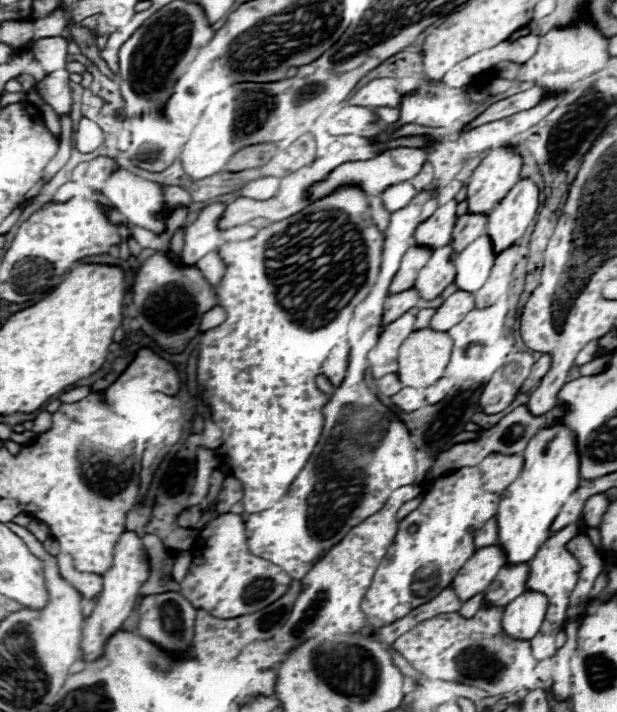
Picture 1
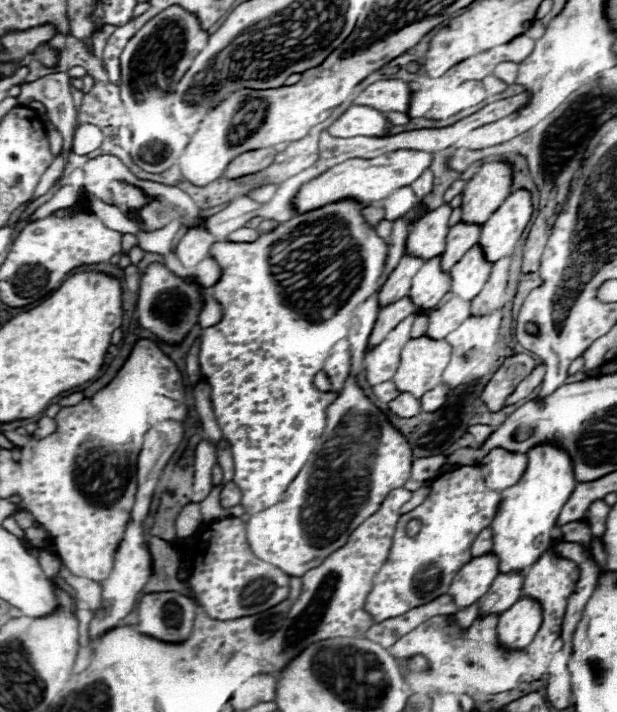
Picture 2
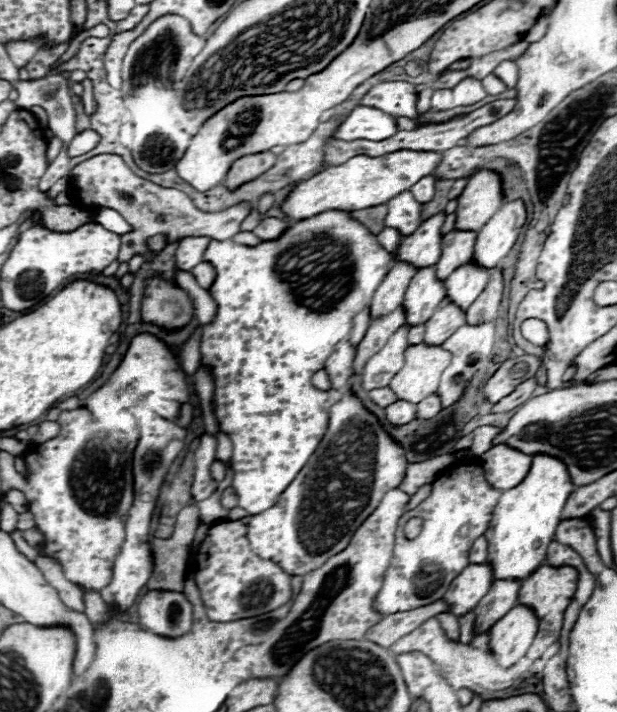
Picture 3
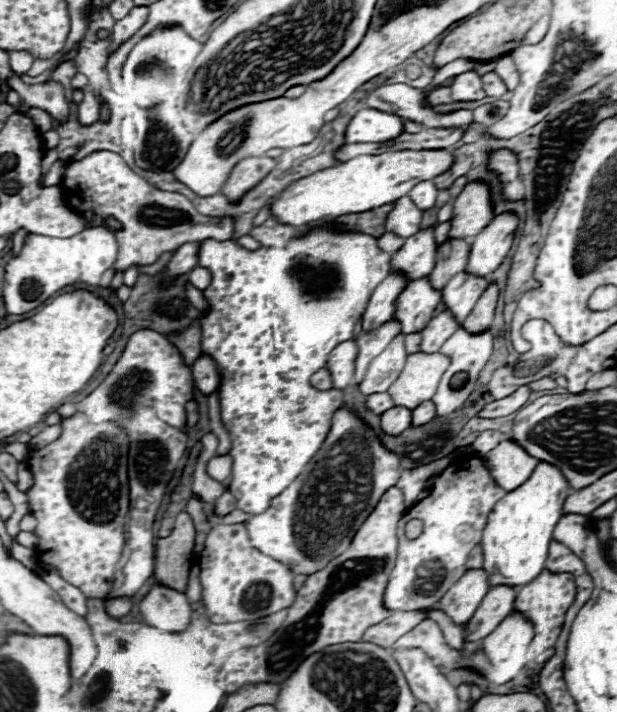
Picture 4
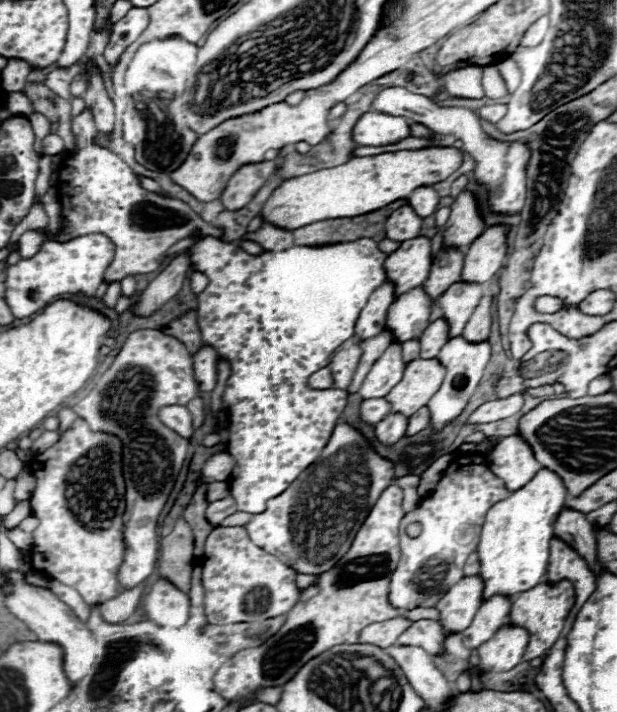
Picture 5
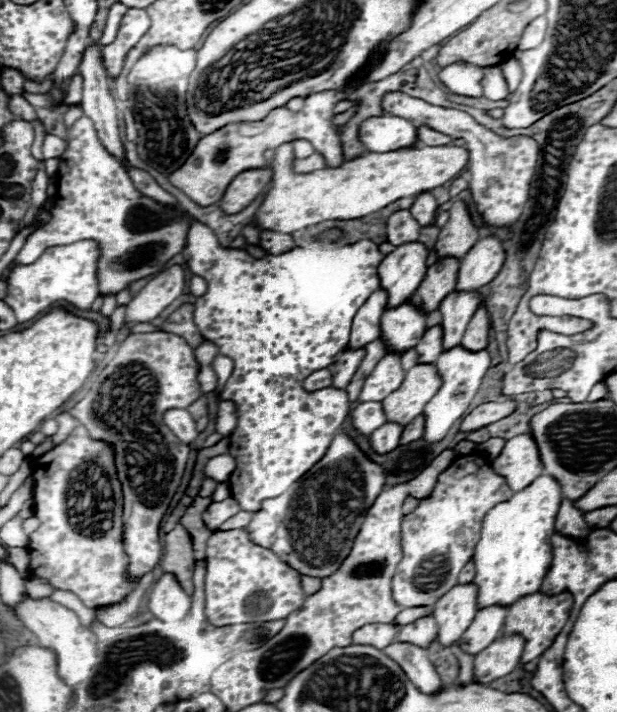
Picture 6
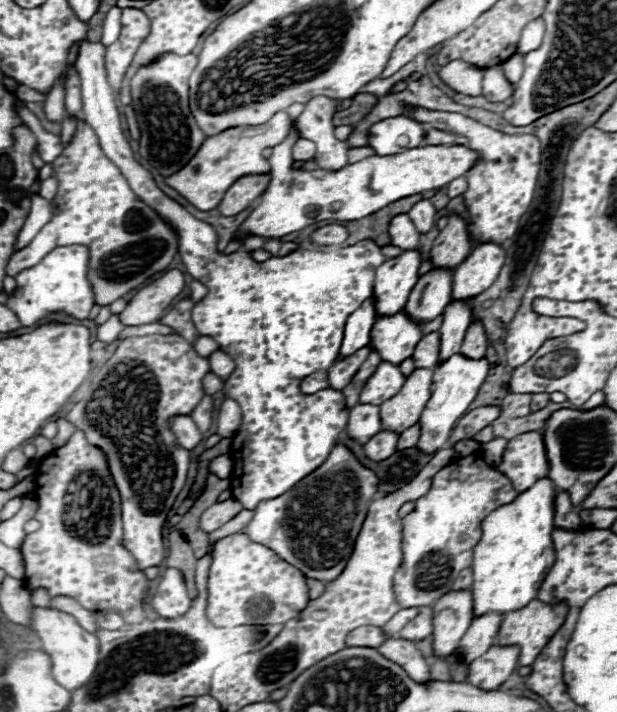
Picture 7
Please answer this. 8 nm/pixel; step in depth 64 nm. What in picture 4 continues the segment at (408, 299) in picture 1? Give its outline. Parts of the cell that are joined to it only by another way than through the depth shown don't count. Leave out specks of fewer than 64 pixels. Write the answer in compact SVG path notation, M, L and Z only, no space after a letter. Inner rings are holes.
M396 320L386 322L374 332L362 332L354 342L358 346L358 358L356 358L356 372L352 378L352 384L358 386L368 370L368 364L392 342L392 338L400 332L400 324Z

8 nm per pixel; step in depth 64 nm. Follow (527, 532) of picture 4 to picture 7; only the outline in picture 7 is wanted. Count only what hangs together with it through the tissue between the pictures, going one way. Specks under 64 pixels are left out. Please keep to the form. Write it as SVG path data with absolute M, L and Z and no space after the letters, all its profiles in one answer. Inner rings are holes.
M542 478L530 490L518 494L514 502L500 506L482 520L482 538L474 546L472 562L474 618L490 612L508 614L536 598L556 560L550 538L554 530L554 496L556 486L550 478Z

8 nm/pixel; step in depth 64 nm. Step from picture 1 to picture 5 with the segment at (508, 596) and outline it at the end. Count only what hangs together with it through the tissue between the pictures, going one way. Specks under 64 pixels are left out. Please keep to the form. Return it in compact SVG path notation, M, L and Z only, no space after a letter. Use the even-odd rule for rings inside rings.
M494 596L482 602L472 624L462 632L464 646L468 650L474 650L484 642L488 642L508 622L508 614L510 614L510 598L506 596Z

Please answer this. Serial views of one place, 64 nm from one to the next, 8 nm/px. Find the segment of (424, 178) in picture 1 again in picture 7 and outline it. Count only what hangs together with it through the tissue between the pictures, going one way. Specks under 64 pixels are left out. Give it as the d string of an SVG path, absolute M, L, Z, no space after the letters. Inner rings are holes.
M420 200L420 202L416 202L416 206L412 206L408 216L420 234L428 234L434 226L436 208L430 204L430 200Z

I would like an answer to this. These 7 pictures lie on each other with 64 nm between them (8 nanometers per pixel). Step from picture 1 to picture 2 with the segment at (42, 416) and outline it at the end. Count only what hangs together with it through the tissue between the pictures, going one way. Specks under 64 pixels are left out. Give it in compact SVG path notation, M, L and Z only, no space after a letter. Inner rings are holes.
M40 418L38 420L38 428L36 428L36 432L34 432L34 436L36 438L46 438L46 436L50 436L52 432L56 430L56 422L52 420L52 418Z

